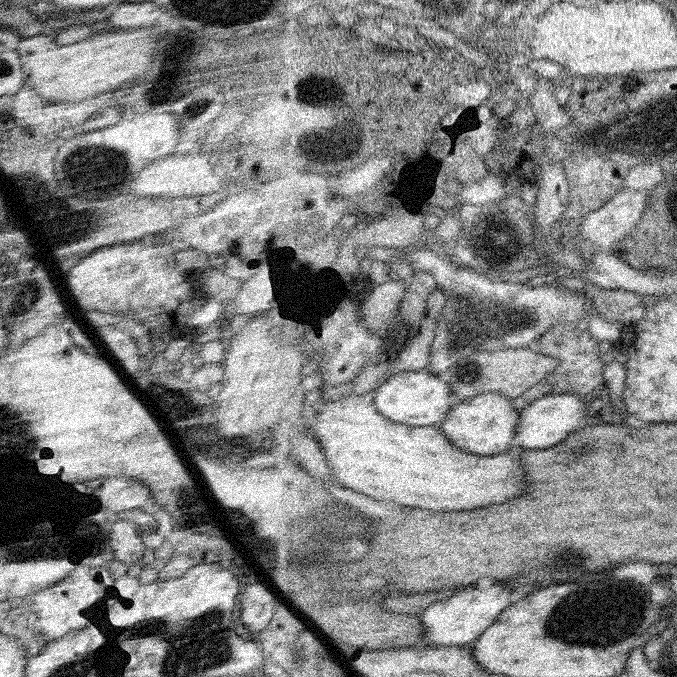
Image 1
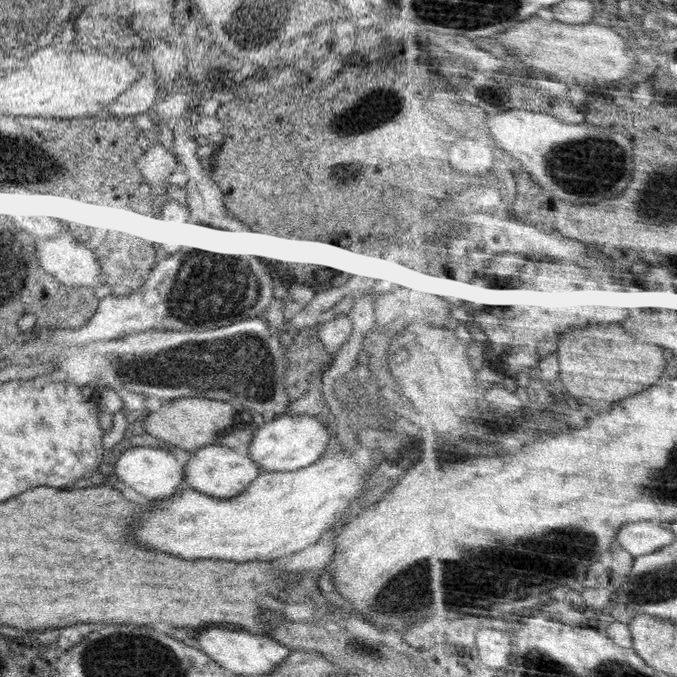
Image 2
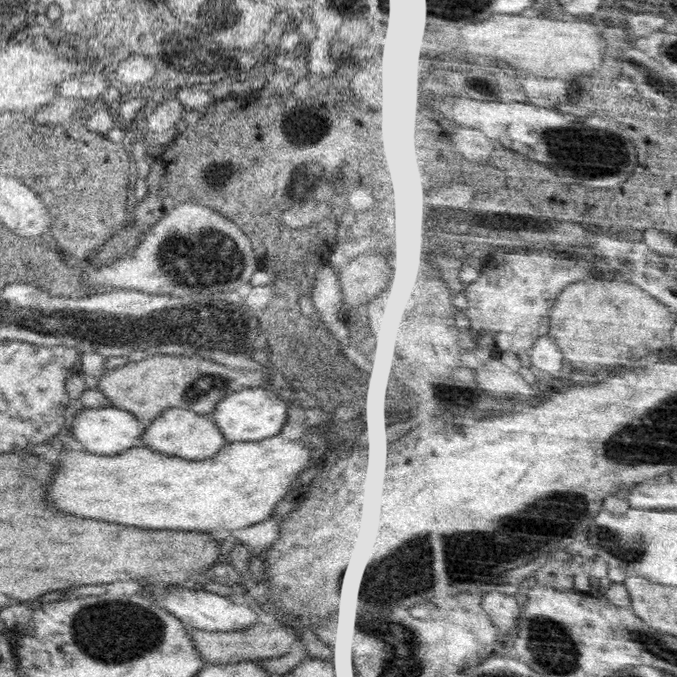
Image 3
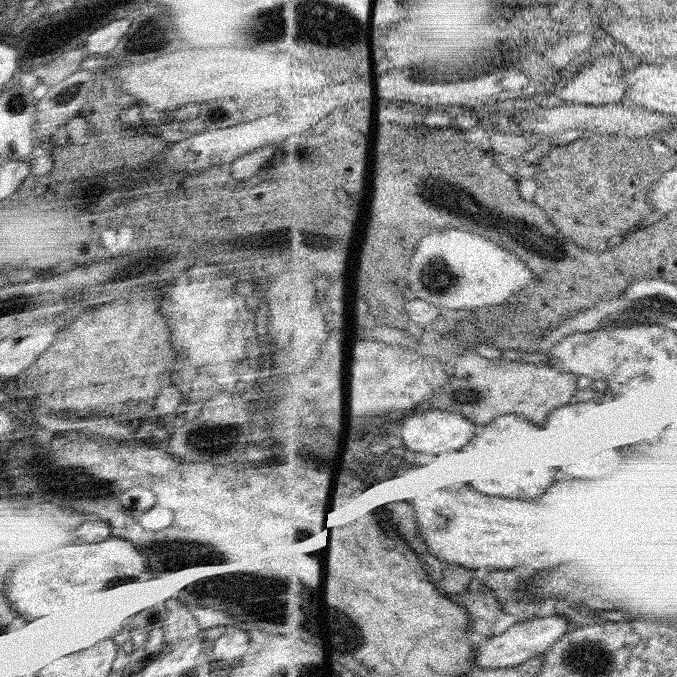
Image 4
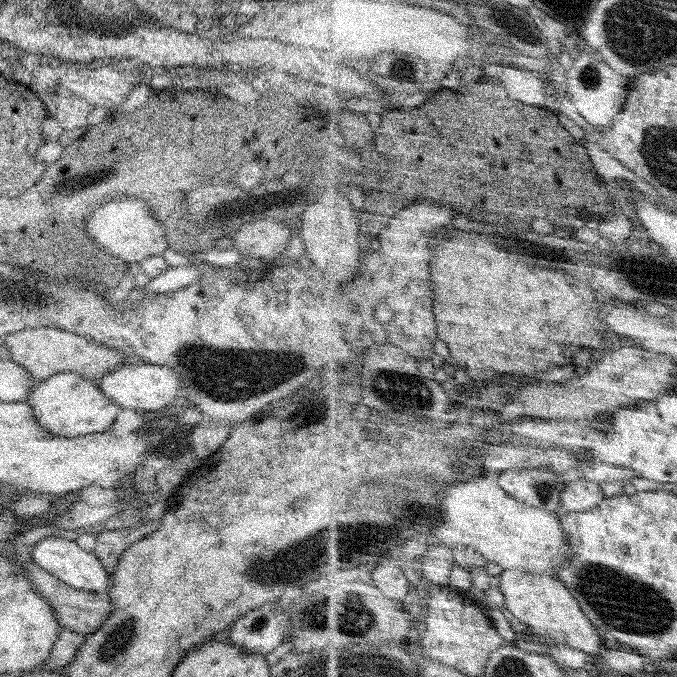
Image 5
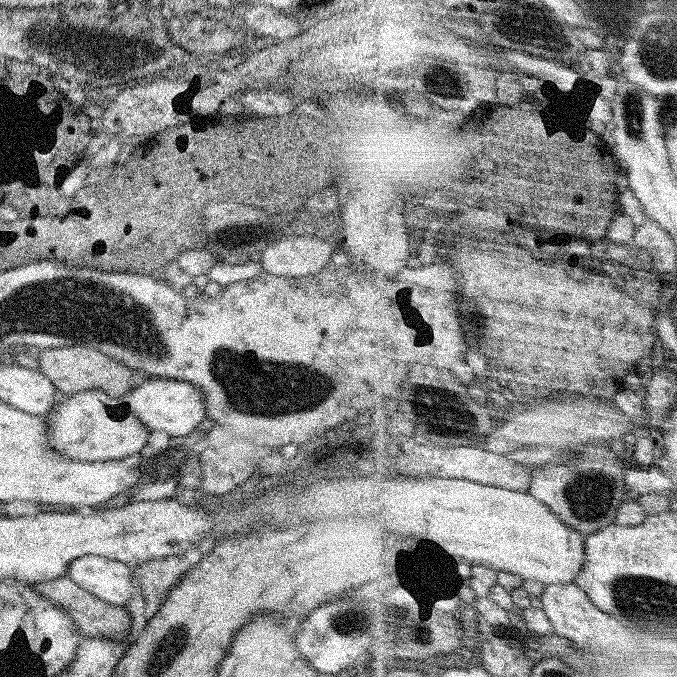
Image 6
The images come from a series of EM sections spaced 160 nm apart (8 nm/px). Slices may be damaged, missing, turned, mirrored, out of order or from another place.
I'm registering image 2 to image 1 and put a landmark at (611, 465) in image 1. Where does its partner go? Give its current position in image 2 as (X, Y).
(111, 524)

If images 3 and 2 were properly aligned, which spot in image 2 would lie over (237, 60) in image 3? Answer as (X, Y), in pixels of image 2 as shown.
(266, 74)

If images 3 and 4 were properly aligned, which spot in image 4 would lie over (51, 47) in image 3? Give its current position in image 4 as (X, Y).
(594, 52)

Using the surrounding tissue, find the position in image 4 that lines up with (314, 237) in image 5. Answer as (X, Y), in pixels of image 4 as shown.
(316, 284)

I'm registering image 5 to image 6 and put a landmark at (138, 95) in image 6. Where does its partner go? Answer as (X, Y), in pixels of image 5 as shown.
(91, 78)

